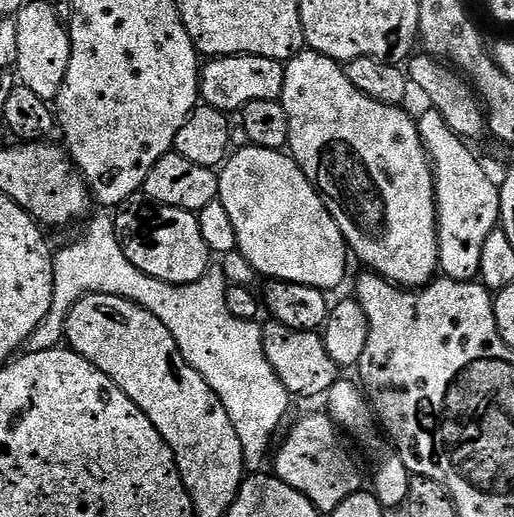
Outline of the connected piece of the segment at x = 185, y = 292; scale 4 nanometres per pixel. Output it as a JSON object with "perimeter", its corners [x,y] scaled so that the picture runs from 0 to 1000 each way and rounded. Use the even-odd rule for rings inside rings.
{"perimeter":[[[218,422],[185,426],[173,439],[173,451],[152,470],[109,480],[103,485],[99,598],[68,644],[53,652],[47,685],[91,683],[91,675],[121,669],[128,662],[130,613],[161,573],[222,571],[253,578],[263,590],[286,598],[286,605],[309,613],[317,629],[325,629],[333,652],[340,652],[340,667],[348,667],[348,683],[356,683],[372,714],[379,714],[379,721],[387,721],[387,729],[411,745],[418,768],[434,776],[434,791],[442,791],[442,807],[449,807],[449,822],[457,822],[457,838],[465,838],[465,853],[473,859],[479,913],[514,913],[527,867],[549,832],[547,816],[562,795],[566,766],[551,737],[539,733],[535,714],[527,714],[527,698],[519,698],[519,683],[512,675],[510,627],[449,613],[449,598],[442,598],[442,559],[449,549],[436,532],[434,516],[409,515],[407,526],[387,536],[387,544],[364,551],[304,544],[251,547],[251,532],[255,518],[228,464]]]}

